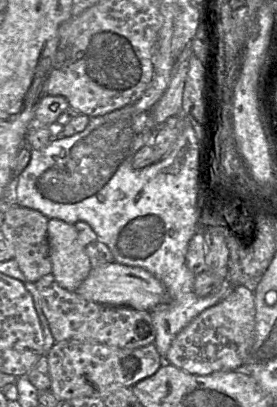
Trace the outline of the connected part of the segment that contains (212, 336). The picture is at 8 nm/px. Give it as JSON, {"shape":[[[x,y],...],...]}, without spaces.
{"shape":[[[245,286],[235,287],[223,300],[205,309],[177,334],[165,361],[196,375],[242,369],[253,342],[255,314],[253,291]]]}

